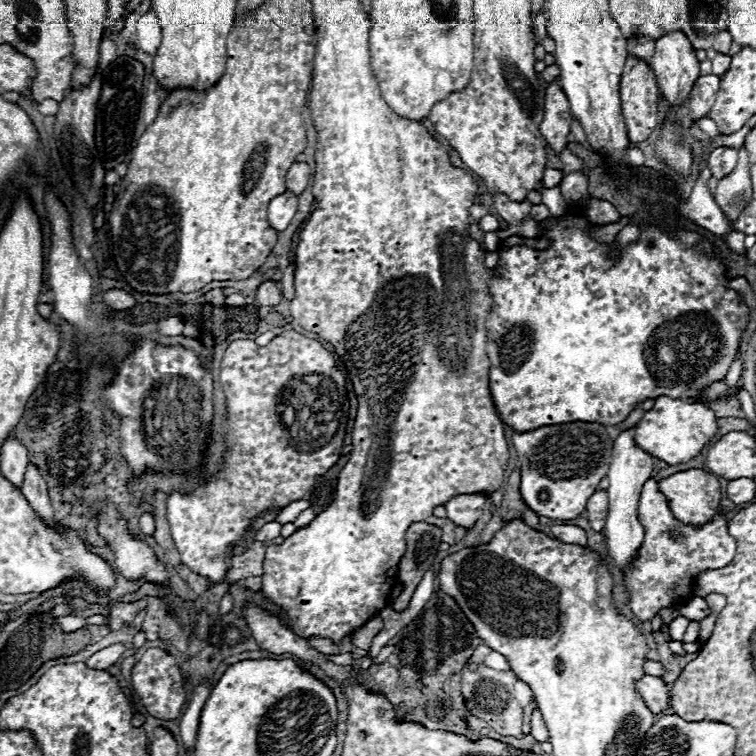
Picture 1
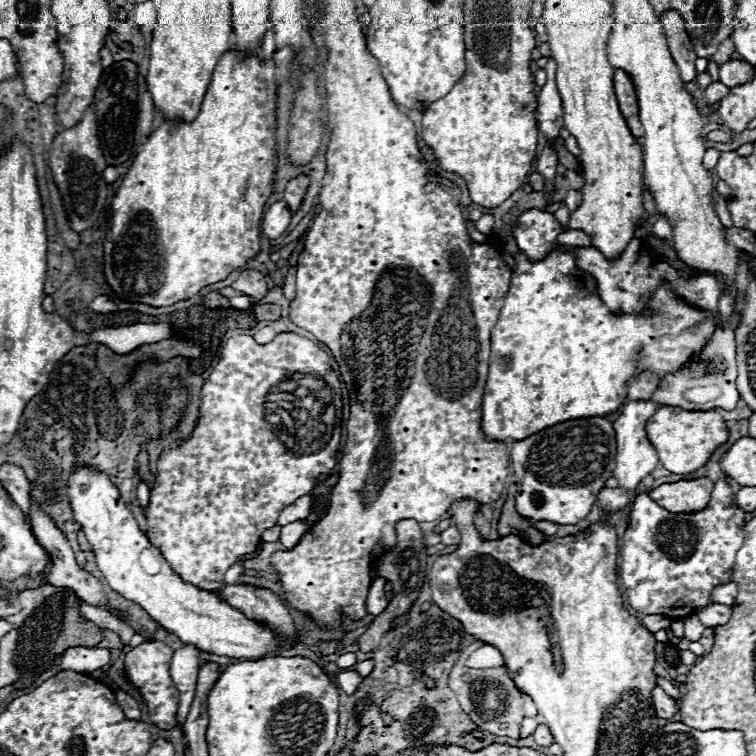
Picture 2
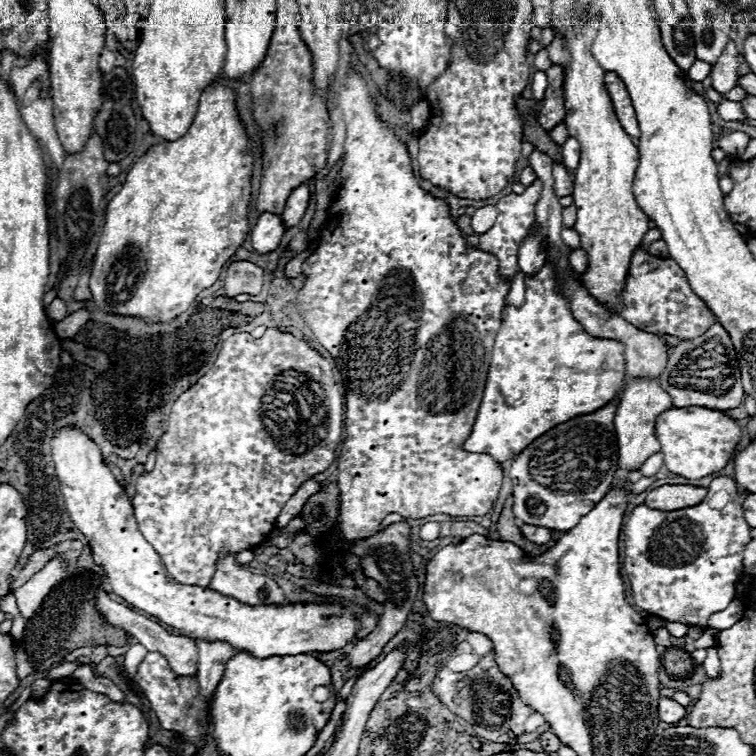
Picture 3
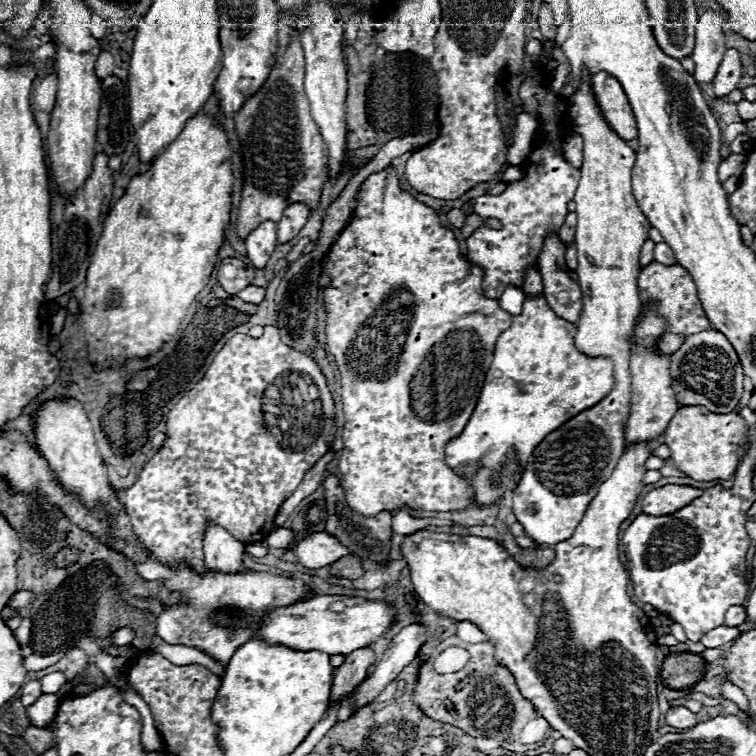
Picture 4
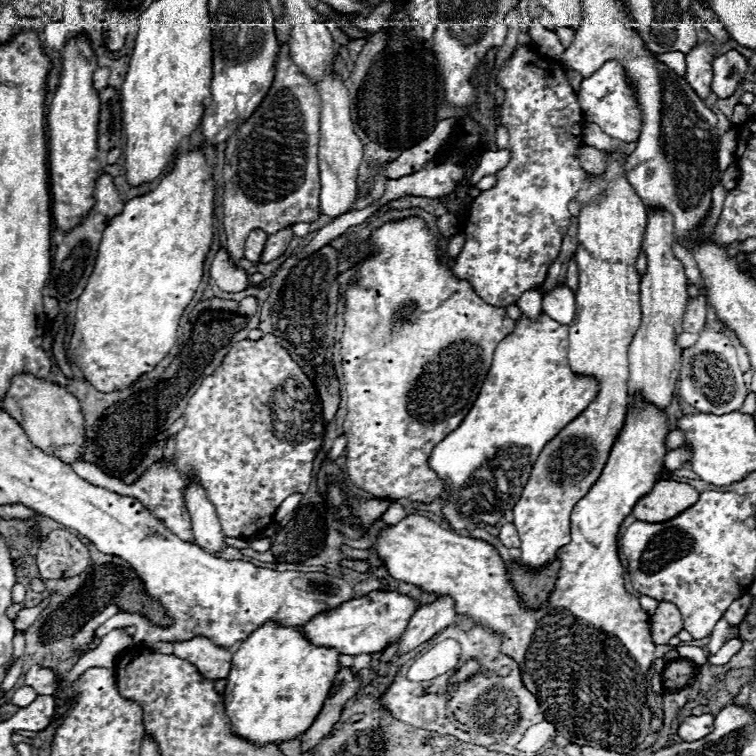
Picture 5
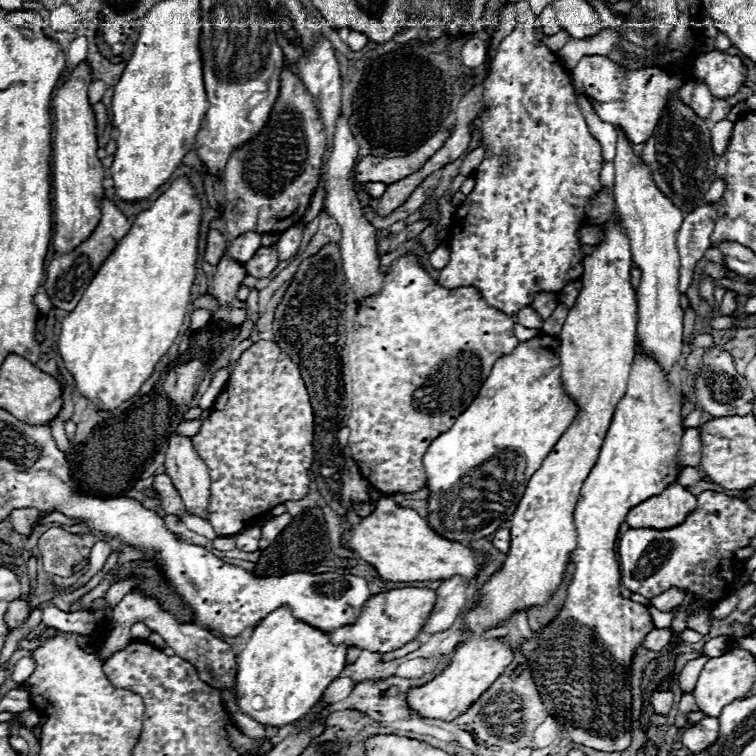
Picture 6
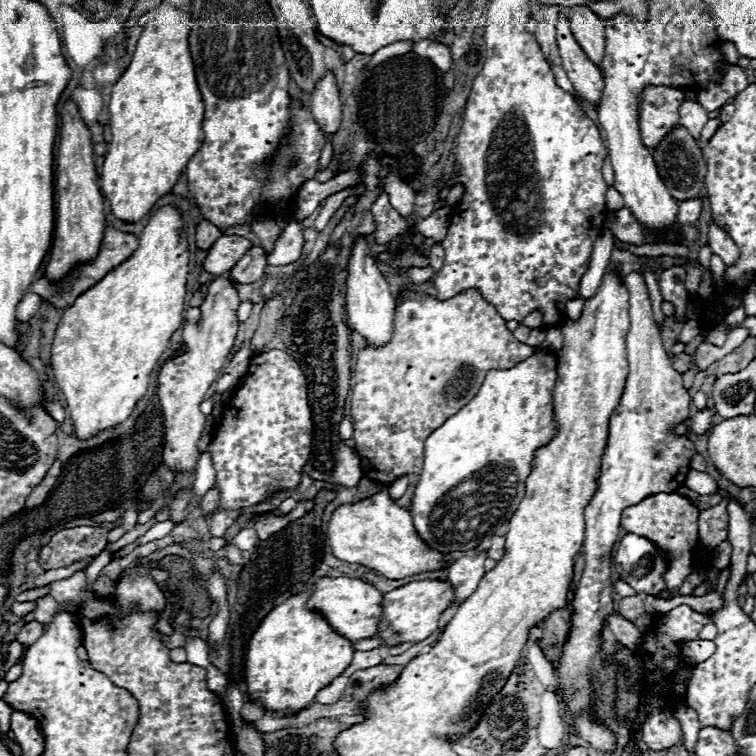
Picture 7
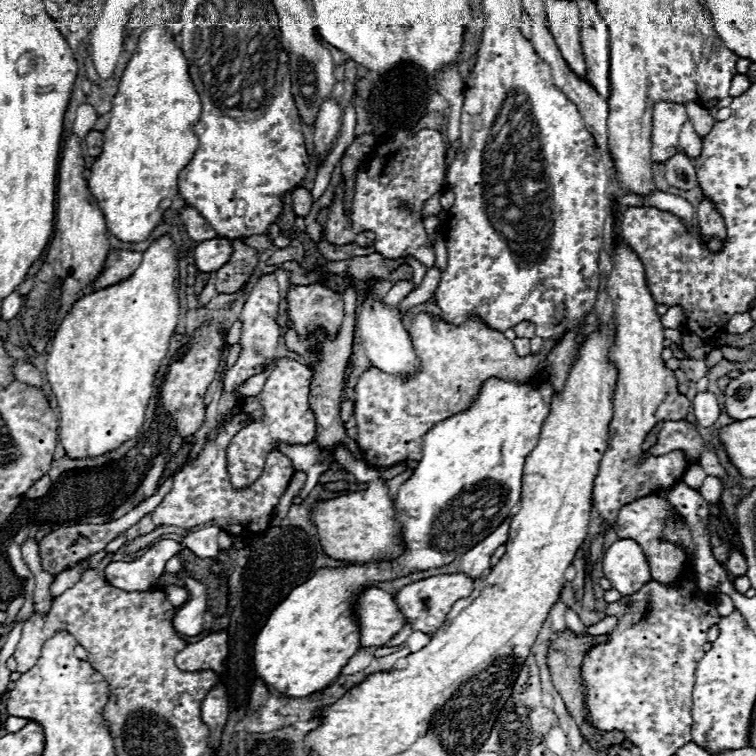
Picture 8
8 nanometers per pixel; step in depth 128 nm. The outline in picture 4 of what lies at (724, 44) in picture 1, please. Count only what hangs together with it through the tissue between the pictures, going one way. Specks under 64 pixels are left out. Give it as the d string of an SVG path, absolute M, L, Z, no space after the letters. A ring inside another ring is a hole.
M730 48L730 50L724 54L724 58L722 58L720 66L718 66L718 72L716 72L714 80L712 80L714 94L716 94L718 98L722 98L722 96L730 94L732 90L736 90L736 84L738 84L740 76L742 76L740 52L734 50L734 48Z

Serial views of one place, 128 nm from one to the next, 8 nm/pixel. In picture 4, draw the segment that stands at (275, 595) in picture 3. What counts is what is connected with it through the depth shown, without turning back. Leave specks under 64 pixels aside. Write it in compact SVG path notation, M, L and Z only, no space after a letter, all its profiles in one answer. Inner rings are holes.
M210 524L204 530L204 562L210 570L218 572L240 572L246 570L242 564L244 544L234 540L222 526Z

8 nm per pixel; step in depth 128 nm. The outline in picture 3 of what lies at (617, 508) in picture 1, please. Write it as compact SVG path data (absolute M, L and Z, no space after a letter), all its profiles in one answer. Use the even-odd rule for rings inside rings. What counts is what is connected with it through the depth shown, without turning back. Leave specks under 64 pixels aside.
M658 378L650 380L630 380L622 392L622 400L618 404L616 416L614 416L614 428L618 438L618 462L620 468L638 470L654 452L660 450L660 442L656 440L654 428L656 418L672 408L672 398L662 386L658 384Z

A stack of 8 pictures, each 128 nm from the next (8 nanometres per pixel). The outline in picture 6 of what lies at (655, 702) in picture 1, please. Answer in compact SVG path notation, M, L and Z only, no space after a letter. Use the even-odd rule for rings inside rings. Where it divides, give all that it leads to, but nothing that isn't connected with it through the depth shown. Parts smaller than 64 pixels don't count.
M706 716L706 718L702 718L698 724L690 726L690 728L684 732L682 742L684 742L684 746L686 746L690 752L702 752L702 750L706 750L710 744L714 744L714 740L718 740L718 730L720 730L718 718Z

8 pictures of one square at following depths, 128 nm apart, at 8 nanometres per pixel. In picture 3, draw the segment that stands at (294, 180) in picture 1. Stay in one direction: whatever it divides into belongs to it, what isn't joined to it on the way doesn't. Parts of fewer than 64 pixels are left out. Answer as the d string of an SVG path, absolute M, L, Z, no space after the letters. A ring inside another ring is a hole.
M306 184L298 186L298 188L290 194L290 198L286 200L284 212L282 212L282 222L286 224L286 230L288 230L288 228L294 228L294 226L302 220L306 208L308 208L308 202L310 202L310 188L308 188Z

